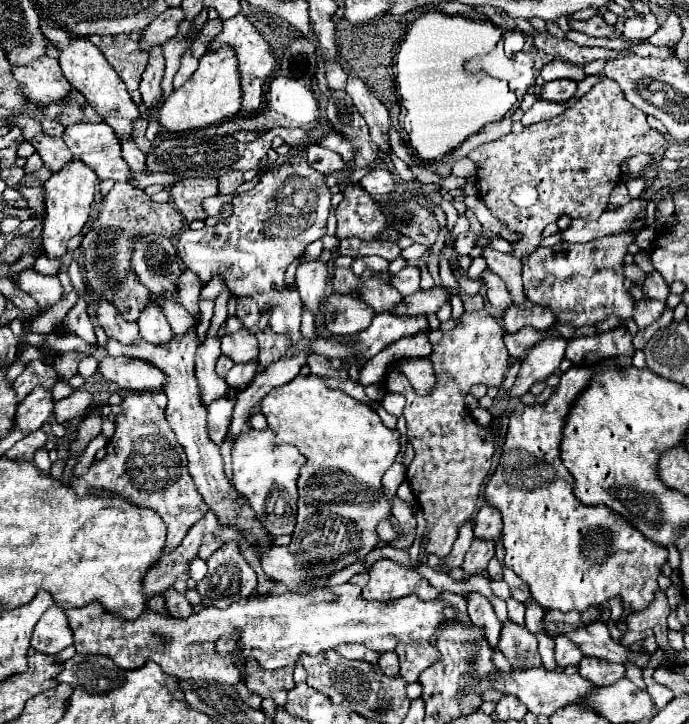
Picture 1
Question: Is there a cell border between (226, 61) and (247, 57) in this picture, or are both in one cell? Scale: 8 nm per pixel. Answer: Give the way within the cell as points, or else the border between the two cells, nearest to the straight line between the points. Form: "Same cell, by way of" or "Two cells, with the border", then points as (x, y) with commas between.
Two cells, with the border (209, 50), (219, 49), (225, 44), (231, 45), (234, 48), (239, 65), (243, 95), (241, 113)

